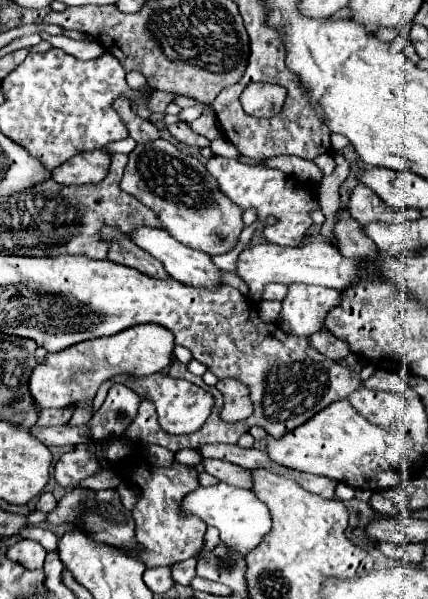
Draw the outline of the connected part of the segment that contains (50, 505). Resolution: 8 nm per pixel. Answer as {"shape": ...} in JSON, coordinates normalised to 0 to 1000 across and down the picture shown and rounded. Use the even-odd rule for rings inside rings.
{"shape":[[[98,823],[93,833],[84,836],[84,853],[103,853],[103,856],[117,856],[126,846],[131,846],[131,830],[121,823]]]}

